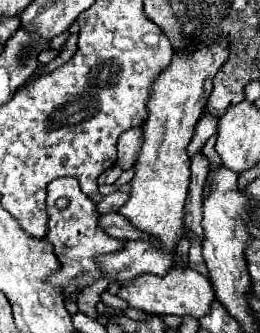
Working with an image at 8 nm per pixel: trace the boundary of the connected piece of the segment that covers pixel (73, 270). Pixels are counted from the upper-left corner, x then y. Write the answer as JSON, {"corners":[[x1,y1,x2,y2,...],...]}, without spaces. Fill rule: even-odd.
{"corners":[[56,178,54,182,48,184,48,228,50,228,48,242,52,242,54,254,58,256,60,266,62,266,60,272,50,278,52,286,62,288,70,280,76,280,76,278,78,278,80,290,84,286,94,284,102,276,100,266,96,264,96,258,100,254,110,254,110,252,116,252,116,250,124,248,124,240,108,236,100,228,98,220,100,220,100,214,96,210,96,204,88,196,82,194,76,178],[58,198,68,198,68,206,64,210,60,210,56,206]]}

